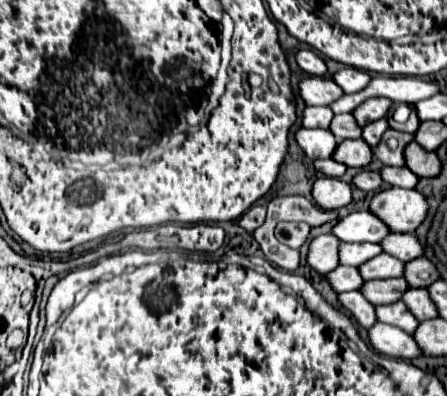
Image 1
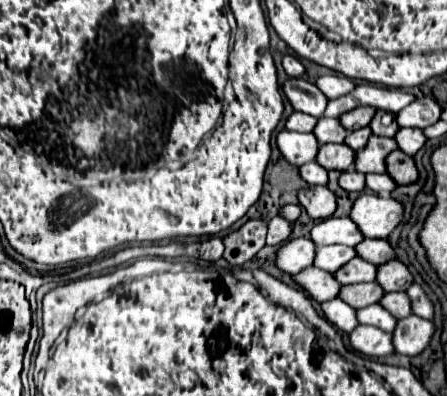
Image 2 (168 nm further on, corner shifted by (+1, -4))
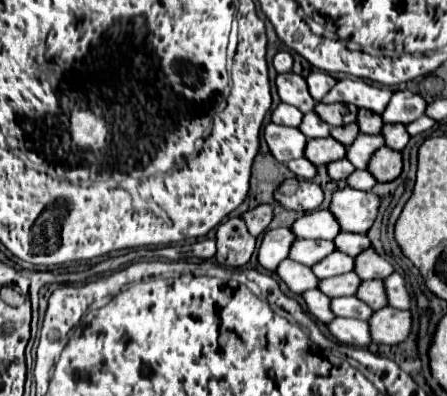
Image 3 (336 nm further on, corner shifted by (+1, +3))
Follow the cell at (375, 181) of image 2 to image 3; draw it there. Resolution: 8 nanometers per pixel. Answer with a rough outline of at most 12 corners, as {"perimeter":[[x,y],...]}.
{"perimeter":[[353,171],[347,185],[353,189],[369,191],[375,177],[369,171]]}

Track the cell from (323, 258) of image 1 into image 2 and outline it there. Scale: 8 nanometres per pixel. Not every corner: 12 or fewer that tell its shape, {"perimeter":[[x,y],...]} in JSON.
{"perimeter":[[309,238],[281,244],[275,266],[297,274],[311,266],[315,246]]}

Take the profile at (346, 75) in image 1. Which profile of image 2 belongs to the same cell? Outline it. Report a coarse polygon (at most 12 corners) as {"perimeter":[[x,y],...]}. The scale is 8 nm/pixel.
{"perimeter":[[337,74],[321,76],[315,86],[327,100],[345,96],[355,84]]}

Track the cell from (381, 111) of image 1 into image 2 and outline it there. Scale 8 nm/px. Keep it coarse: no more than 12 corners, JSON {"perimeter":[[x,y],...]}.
{"perimeter":[[353,108],[339,116],[345,130],[357,130],[371,122],[375,108]]}

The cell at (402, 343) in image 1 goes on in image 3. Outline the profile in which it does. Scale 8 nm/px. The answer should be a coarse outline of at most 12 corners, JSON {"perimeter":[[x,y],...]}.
{"perimeter":[[337,317],[331,335],[353,347],[371,345],[367,321]]}

